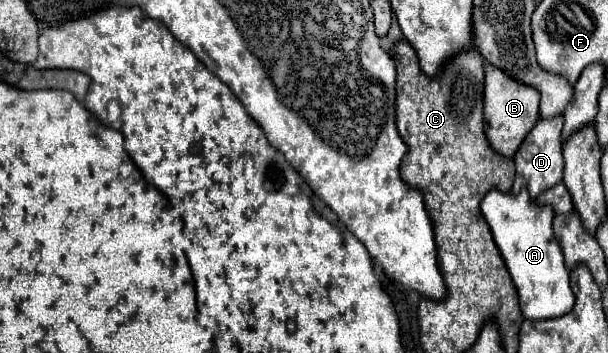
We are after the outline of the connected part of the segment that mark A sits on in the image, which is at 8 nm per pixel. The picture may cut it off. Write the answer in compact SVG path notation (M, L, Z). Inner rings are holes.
M492 189L482 199L480 211L490 225L492 237L514 279L524 319L554 319L570 313L574 305L574 293L562 249L552 231L552 207L538 205L524 189L518 195Z

